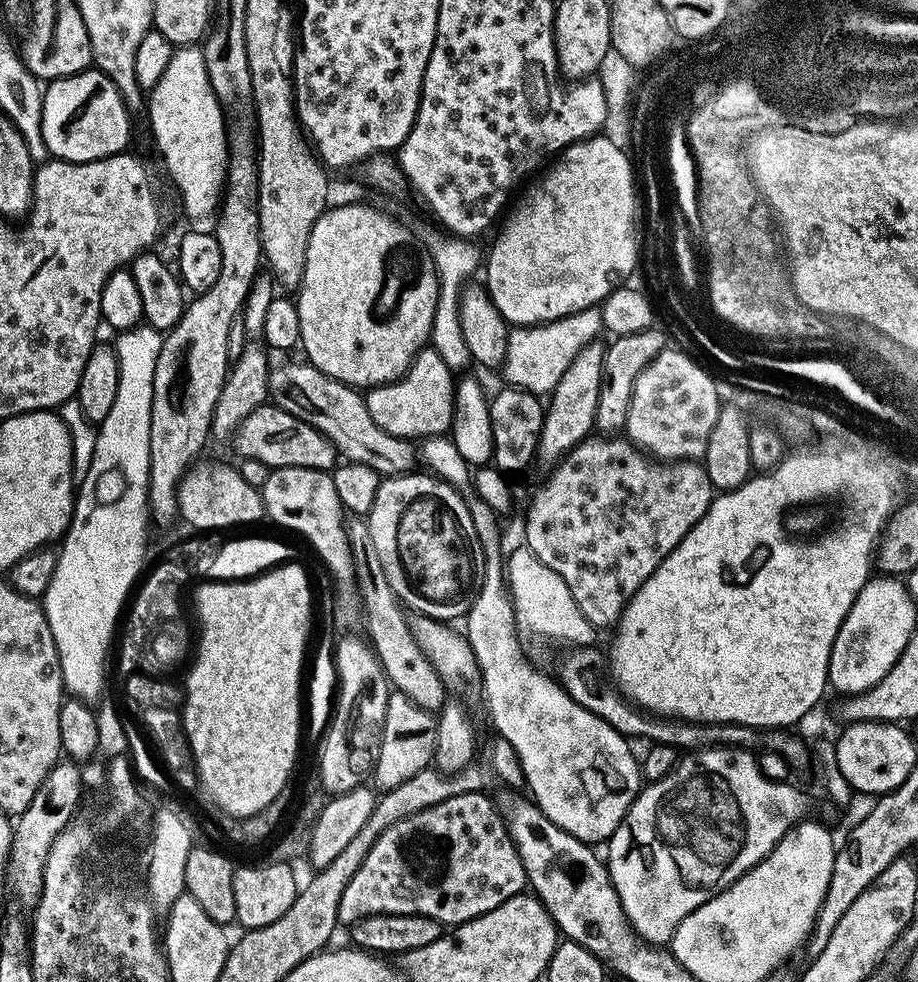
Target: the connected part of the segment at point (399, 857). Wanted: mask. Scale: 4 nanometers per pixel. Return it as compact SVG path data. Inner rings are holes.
M477 790L450 797L394 822L381 833L342 892L337 912L339 923L351 926L374 914L422 914L434 918L441 926L455 926L494 910L494 906L502 906L506 898L521 895L528 882L522 858L500 816L497 801L482 793Z

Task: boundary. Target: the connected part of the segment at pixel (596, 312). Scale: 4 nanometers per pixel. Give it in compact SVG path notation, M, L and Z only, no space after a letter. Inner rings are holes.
M599 307L587 308L549 324L516 326L508 333L508 349L502 375L509 385L525 388L528 392L550 394L558 386L558 380L570 367L578 352L593 343L603 331L602 312Z

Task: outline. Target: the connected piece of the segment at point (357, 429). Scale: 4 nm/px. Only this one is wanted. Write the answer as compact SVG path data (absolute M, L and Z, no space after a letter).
M301 362L273 367L268 374L268 395L271 403L317 428L347 463L370 466L370 470L382 478L407 476L417 471L418 454L413 443L386 434L386 430L370 418L364 396L357 389L322 374L313 364Z

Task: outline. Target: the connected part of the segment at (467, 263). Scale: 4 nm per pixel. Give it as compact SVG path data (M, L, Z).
M436 232L430 233L425 238L425 250L423 248L423 251L431 259L432 267L436 269L436 277L440 283L438 302L434 310L434 326L432 327L430 346L435 352L442 354L442 362L446 362L446 366L450 366L454 370L460 370L460 368L466 367L467 364L471 365L473 363L470 346L466 346L466 337L462 334L460 294L465 285L473 279L472 271L475 270L476 263L478 263L477 268L481 263L482 252L479 252L472 245L475 243L469 242L467 239L453 238L451 235Z

